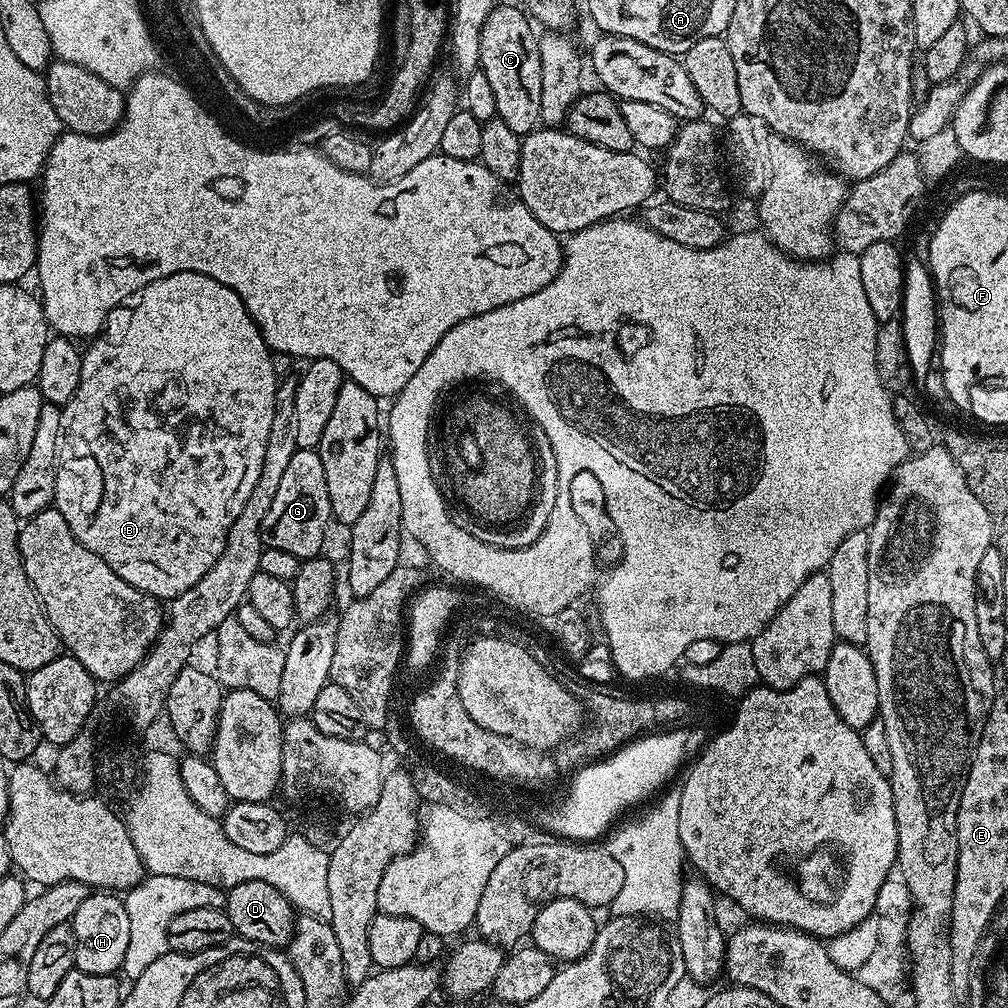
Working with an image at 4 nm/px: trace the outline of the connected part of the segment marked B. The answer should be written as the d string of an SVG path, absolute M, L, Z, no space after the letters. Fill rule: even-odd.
M179 272L178 274L170 274L166 278L158 278L154 282L150 282L146 287L141 288L131 302L125 302L119 308L115 308L113 312L109 312L102 331L89 343L93 344L89 346L88 352L86 348L83 353L82 378L78 382L78 390L74 390L74 398L70 398L70 402L60 408L60 437L58 438L58 450L56 451L55 508L60 511L62 518L66 518L66 526L70 526L74 538L78 538L78 542L82 542L82 546L86 546L86 550L94 550L94 554L98 554L98 558L102 558L102 562L106 562L106 566L110 566L110 570L114 570L114 574L118 574L118 578L130 582L130 586L142 590L146 595L157 597L164 602L171 601L172 597L190 590L190 586L194 586L194 582L198 582L198 578L202 578L202 574L206 574L206 570L210 570L210 566L214 566L214 562L218 562L218 558L226 546L226 538L230 534L230 526L234 526L234 518L238 518L238 514L242 514L242 506L246 506L246 498L250 498L250 490L254 490L254 482L258 482L258 473L262 470L262 458L266 458L266 438L270 438L270 426L274 426L278 377L271 365L271 353L262 352L262 346L260 346L262 342L258 342L258 338L262 338L262 334L254 334L254 332L260 332L260 330L252 330L252 327L256 324L253 320L246 320L246 318L252 318L252 316L246 310L242 298L238 298L238 294L234 294L234 290L230 290L230 286L222 286L222 282L214 282L214 278L210 278L206 274ZM230 322L232 322L232 326L234 324L242 326L242 336L226 338L226 334L228 334L226 328L230 326ZM232 362L242 362L244 368L260 364L262 370L256 376L250 374L250 372L242 374L242 380L238 380L238 374L230 374L230 368L238 366L238 364L232 364Z

